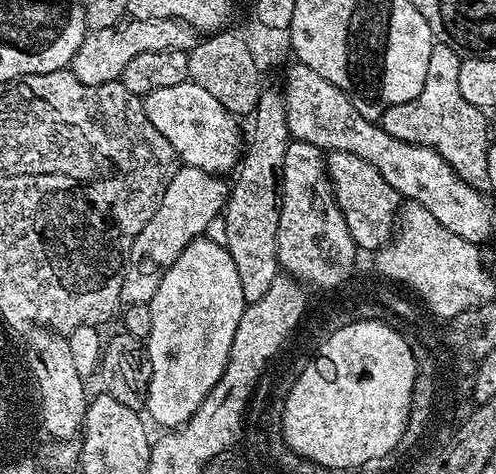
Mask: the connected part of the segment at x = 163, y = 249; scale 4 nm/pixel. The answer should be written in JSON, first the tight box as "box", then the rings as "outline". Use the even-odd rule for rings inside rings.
{"box":[120,164,230,306],"outline":[[[185,164],[179,165],[172,176],[172,184],[168,184],[164,192],[164,200],[160,200],[160,208],[152,212],[152,220],[148,220],[148,224],[140,228],[140,236],[132,240],[132,248],[122,266],[120,299],[126,306],[144,305],[152,300],[152,296],[156,296],[156,288],[160,288],[160,280],[176,256],[184,252],[193,238],[203,237],[209,231],[206,229],[219,221],[229,194],[230,186],[225,177]]]}

